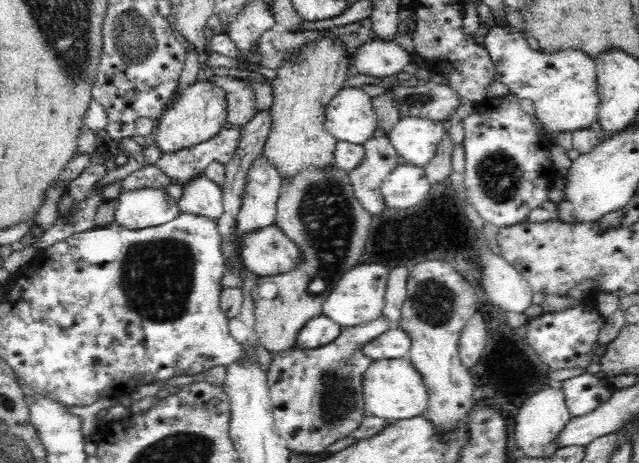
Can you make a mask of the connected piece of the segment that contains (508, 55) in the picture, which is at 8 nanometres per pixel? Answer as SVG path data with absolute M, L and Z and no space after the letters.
M508 25L492 27L484 37L484 48L496 69L494 80L503 82L511 93L529 106L547 131L575 132L590 128L598 120L596 63L585 52L533 50L521 33Z

